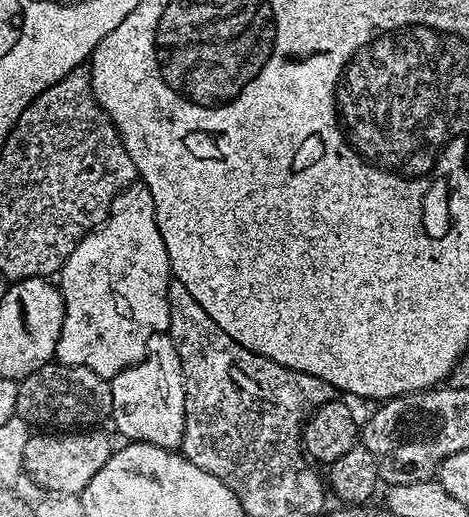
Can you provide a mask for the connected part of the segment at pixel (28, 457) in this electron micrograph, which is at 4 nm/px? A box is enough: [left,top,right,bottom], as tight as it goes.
[22,431,114,493]

